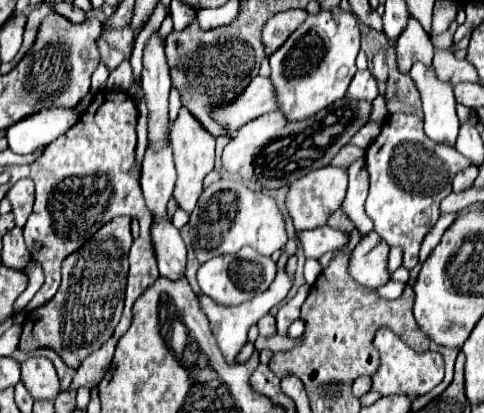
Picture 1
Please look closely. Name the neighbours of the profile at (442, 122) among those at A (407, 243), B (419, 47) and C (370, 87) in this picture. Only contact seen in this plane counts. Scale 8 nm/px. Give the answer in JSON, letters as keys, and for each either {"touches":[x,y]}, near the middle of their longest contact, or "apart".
{"A":{"touches":[429,137]},"B":{"touches":[418,61]},"C":"apart"}

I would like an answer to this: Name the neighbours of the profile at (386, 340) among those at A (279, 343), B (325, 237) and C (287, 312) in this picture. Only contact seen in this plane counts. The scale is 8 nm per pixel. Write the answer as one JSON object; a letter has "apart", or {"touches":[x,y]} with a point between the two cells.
{"A":"apart","B":"apart","C":"apart"}

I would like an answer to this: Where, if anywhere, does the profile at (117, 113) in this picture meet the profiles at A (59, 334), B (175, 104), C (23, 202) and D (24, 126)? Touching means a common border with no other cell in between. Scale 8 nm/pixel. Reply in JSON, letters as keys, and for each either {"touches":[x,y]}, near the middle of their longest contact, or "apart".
{"A":{"touches":[72,253]},"B":"apart","C":{"touches":[33,202]},"D":{"touches":[61,134]}}

